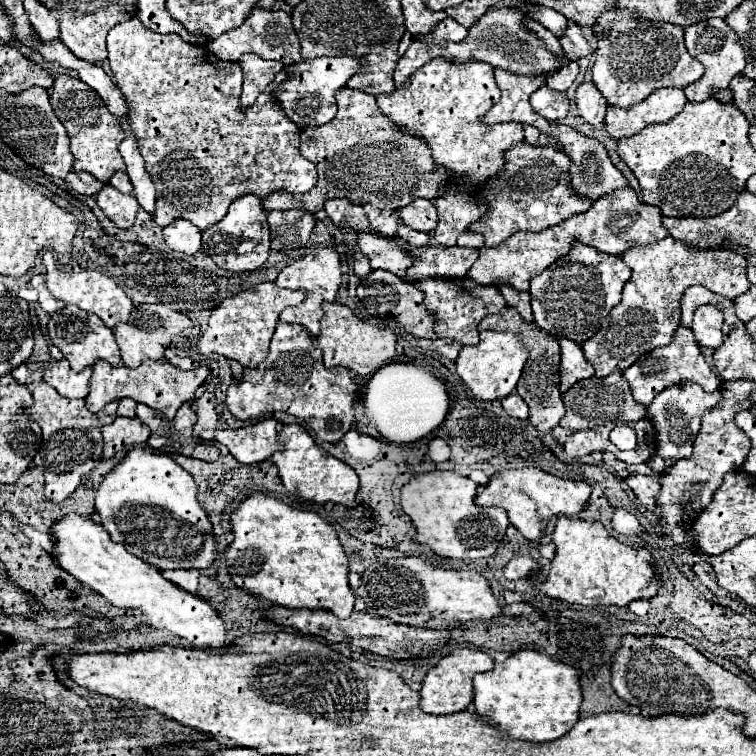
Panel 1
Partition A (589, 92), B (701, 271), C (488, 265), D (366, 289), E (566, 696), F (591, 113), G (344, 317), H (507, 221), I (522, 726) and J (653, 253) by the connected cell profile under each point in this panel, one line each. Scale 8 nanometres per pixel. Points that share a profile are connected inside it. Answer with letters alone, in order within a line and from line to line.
A F
B J
C
D
E I
G
H

